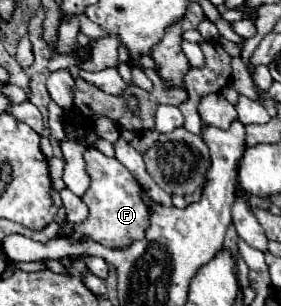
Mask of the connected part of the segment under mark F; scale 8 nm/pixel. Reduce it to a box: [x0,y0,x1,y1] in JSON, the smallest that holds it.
[62,148,150,250]

